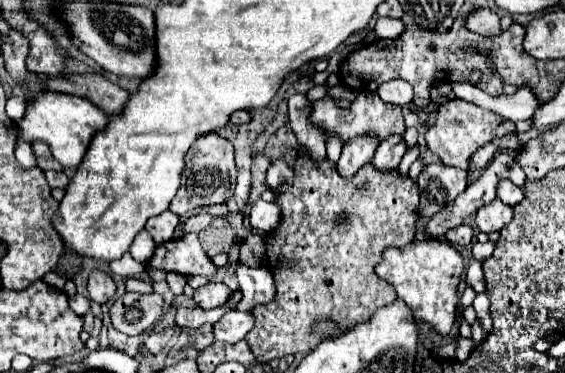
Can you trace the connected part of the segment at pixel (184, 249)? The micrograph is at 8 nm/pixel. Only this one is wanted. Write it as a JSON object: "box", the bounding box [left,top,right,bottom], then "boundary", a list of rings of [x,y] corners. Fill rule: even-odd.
{"box":[147,234,217,278],"boundary":[[[185,234],[179,240],[159,244],[151,260],[147,262],[147,272],[149,270],[175,272],[183,276],[207,276],[207,278],[217,274],[217,266],[201,248],[197,234]]]}

